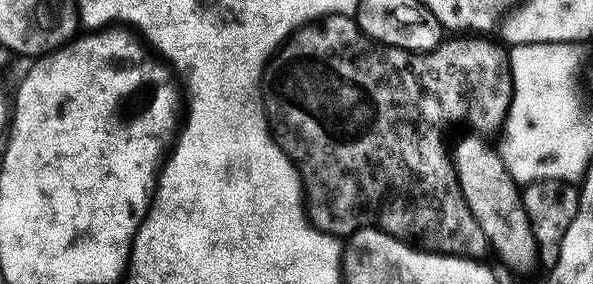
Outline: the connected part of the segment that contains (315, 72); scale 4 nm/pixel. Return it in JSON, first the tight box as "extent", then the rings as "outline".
{"extent":[262,16,512,258],"outline":[[[323,16],[321,20],[313,20],[312,23],[304,25],[303,28],[297,28],[283,44],[280,45],[278,51],[273,55],[262,81],[262,91],[264,94],[264,110],[268,114],[272,135],[276,137],[276,141],[280,144],[280,149],[292,159],[292,163],[296,165],[296,169],[300,171],[300,183],[304,186],[304,199],[306,201],[306,211],[308,219],[312,221],[312,225],[323,232],[331,232],[337,238],[347,238],[353,232],[357,232],[360,228],[379,228],[381,232],[390,234],[394,238],[403,240],[415,247],[423,248],[425,252],[441,252],[447,256],[467,256],[469,258],[483,257],[483,252],[489,251],[488,240],[482,234],[482,226],[478,226],[478,222],[474,222],[474,214],[470,214],[470,206],[466,206],[466,198],[462,198],[460,193],[460,183],[456,178],[456,169],[452,167],[449,149],[444,149],[444,140],[440,137],[440,127],[448,123],[450,120],[465,120],[469,124],[469,129],[475,130],[480,134],[495,133],[497,129],[503,125],[504,118],[508,113],[509,103],[512,101],[512,72],[508,68],[508,53],[499,43],[490,44],[484,42],[482,38],[448,38],[441,42],[432,52],[407,52],[404,48],[391,48],[388,44],[379,44],[377,40],[368,37],[358,25],[352,16]]]}

